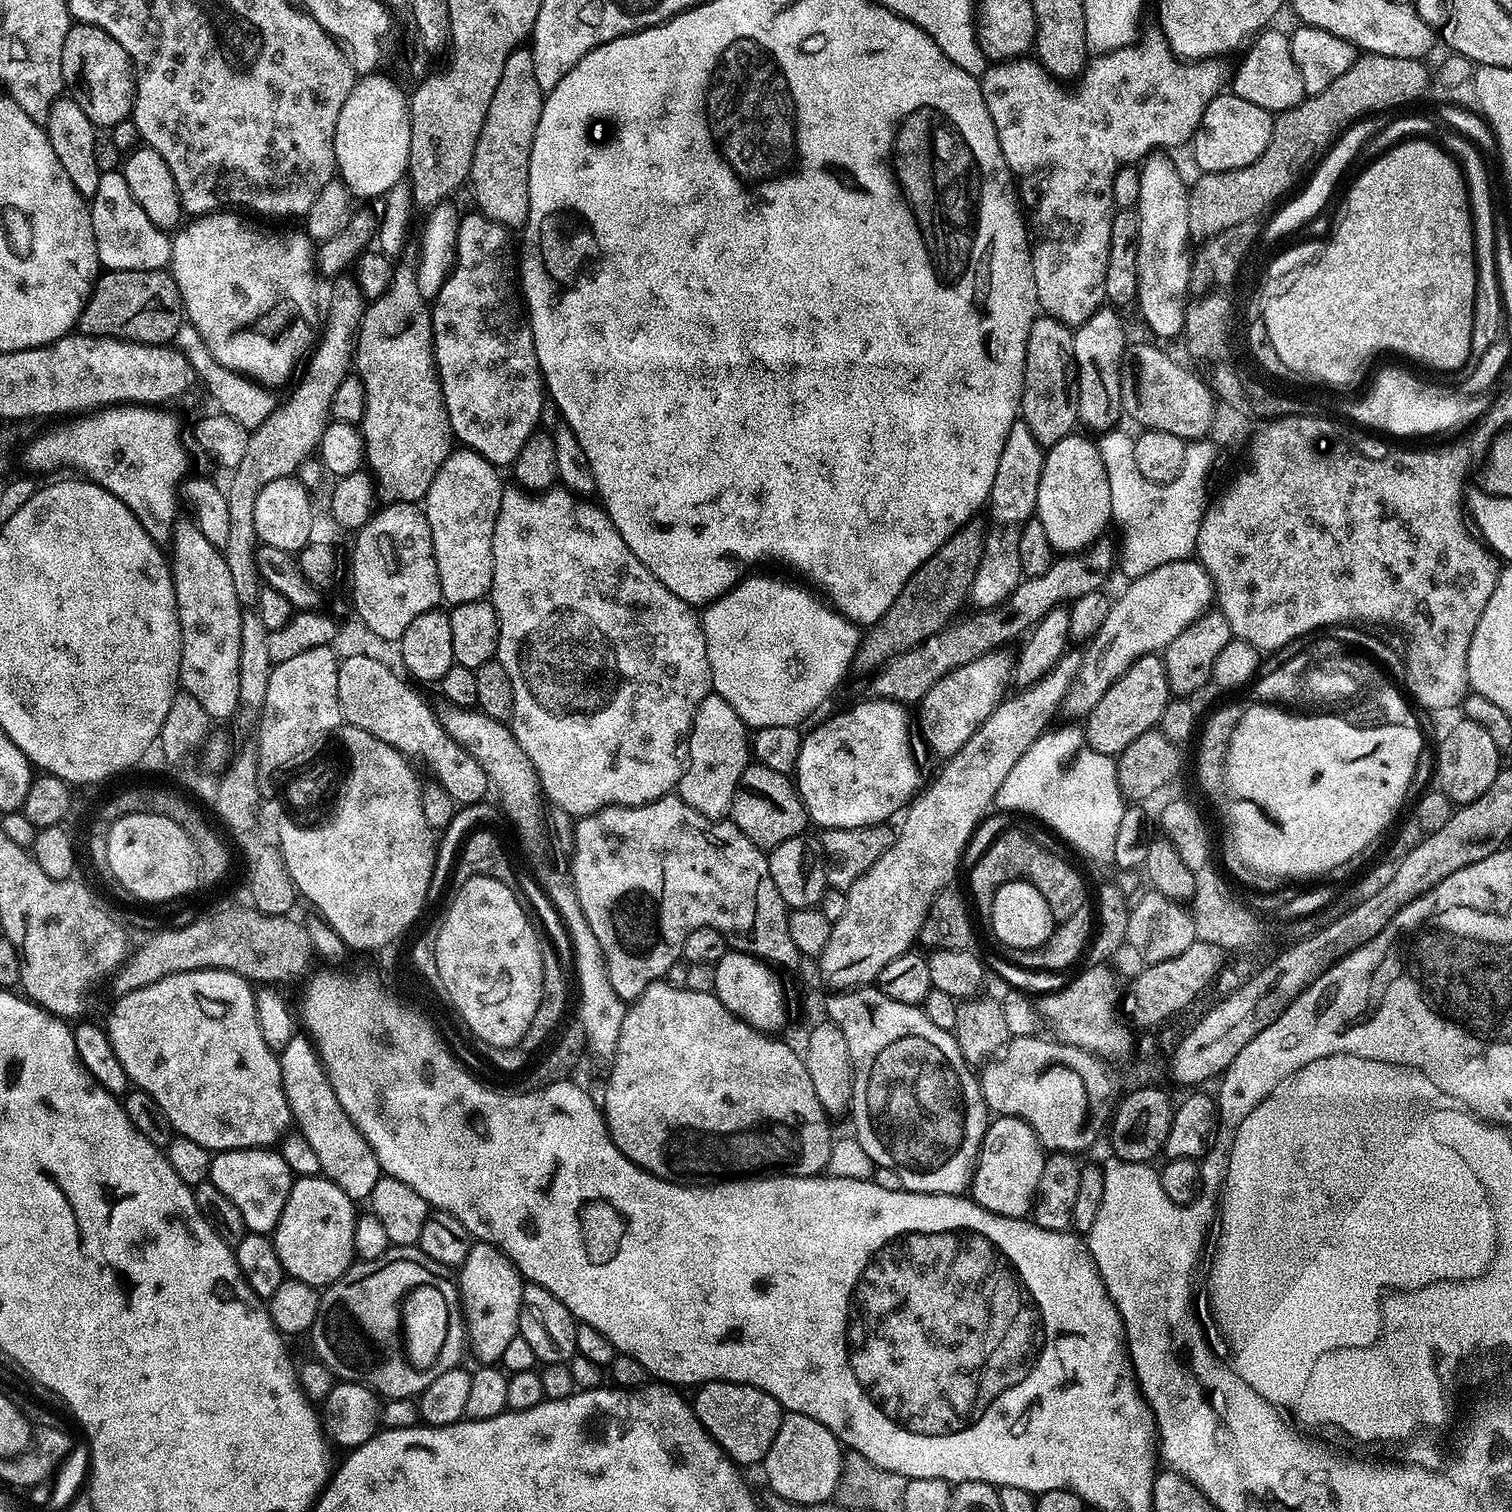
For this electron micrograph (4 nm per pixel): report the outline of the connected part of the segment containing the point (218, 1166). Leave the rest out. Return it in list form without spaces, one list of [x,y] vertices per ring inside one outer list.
[[[231,1148],[228,1152],[217,1152],[212,1157],[210,1174],[208,1179],[234,1206],[238,1206],[238,1211],[242,1213],[242,1222],[246,1222],[249,1232],[262,1232],[271,1234],[276,1231],[278,1218],[282,1218],[282,1210],[286,1206],[286,1198],[290,1198],[292,1181],[294,1174],[290,1166],[286,1166],[286,1158],[280,1156],[279,1151],[267,1148]]]

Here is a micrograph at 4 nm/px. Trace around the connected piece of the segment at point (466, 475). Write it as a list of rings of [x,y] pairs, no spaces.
[[[460,446],[442,462],[438,474],[434,474],[434,482],[430,482],[430,490],[424,495],[422,507],[432,531],[440,595],[449,600],[449,605],[482,600],[491,593],[494,526],[506,487],[496,472],[499,472],[497,465]]]

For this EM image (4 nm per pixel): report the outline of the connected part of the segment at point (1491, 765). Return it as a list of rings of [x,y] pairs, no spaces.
[[[1467,718],[1460,721],[1449,730],[1436,752],[1436,776],[1440,779],[1439,791],[1445,792],[1453,805],[1459,806],[1470,803],[1478,798],[1494,782],[1502,767],[1502,750],[1494,746],[1490,734],[1478,726],[1478,722]]]

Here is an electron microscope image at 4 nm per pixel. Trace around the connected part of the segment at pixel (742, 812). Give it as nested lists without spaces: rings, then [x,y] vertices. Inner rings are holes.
[[[759,762],[749,763],[740,776],[730,809],[732,823],[750,838],[758,847],[771,850],[777,848],[786,838],[794,838],[809,827],[808,809],[800,800],[796,785],[787,775]]]

